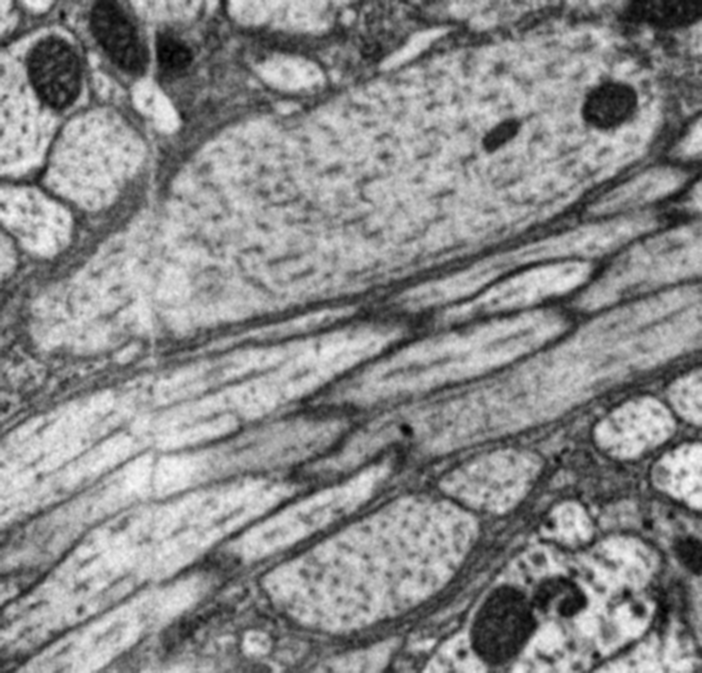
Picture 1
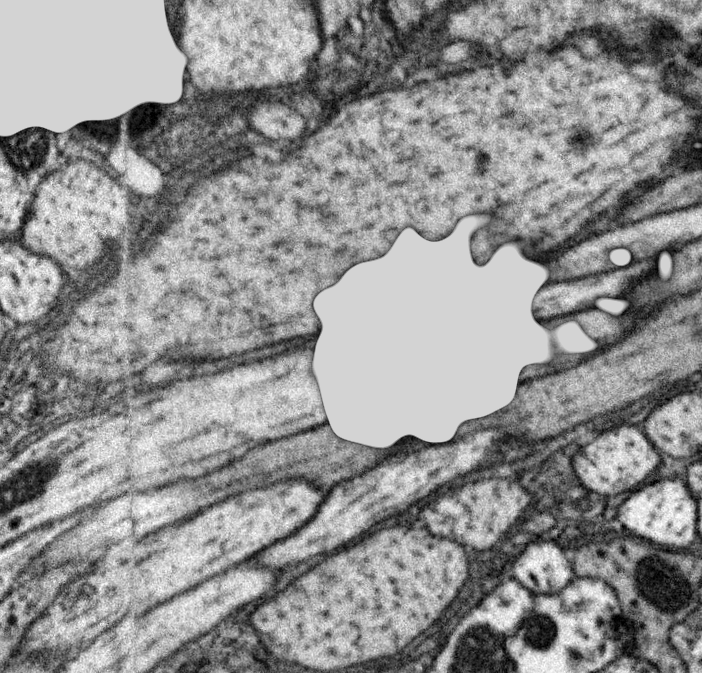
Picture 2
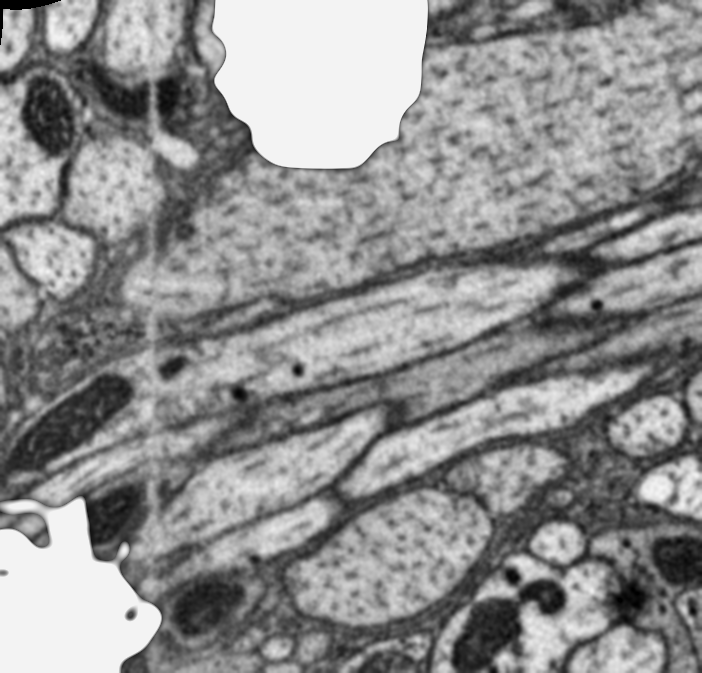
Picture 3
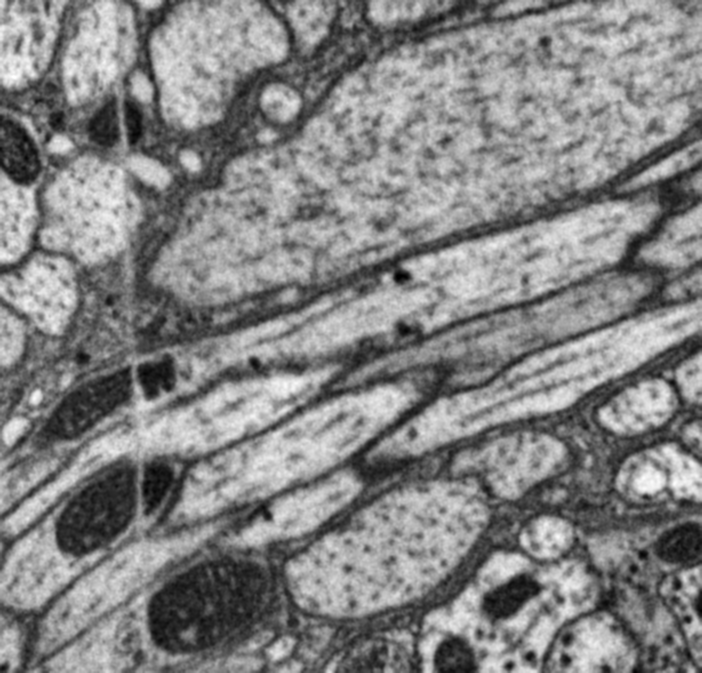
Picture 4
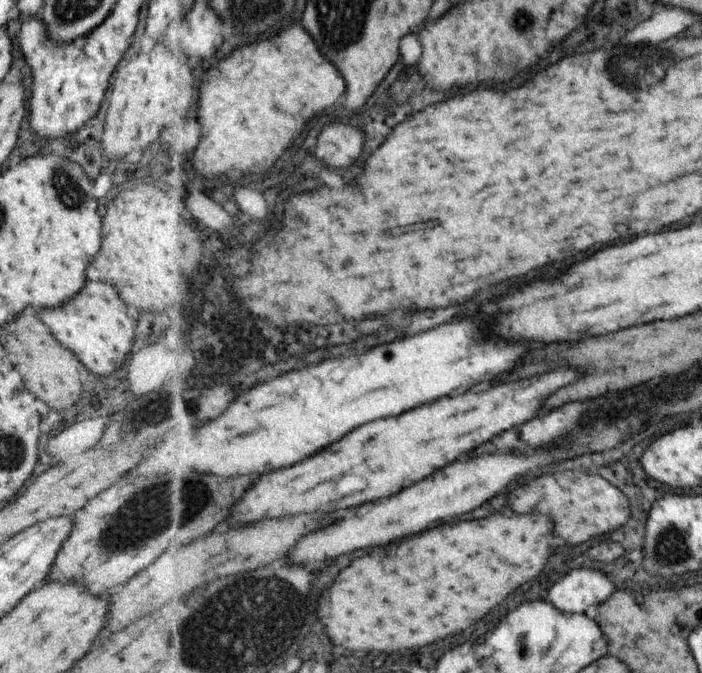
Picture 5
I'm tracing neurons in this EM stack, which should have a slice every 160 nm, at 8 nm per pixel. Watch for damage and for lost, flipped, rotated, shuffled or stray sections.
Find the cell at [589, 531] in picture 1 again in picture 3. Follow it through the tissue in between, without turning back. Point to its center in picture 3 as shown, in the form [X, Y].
[561, 542]

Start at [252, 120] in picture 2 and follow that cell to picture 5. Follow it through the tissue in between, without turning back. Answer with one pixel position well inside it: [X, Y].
[341, 144]

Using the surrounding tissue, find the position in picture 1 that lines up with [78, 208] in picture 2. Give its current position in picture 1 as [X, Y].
[105, 165]

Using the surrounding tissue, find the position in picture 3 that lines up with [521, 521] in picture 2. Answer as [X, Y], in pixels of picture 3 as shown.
[542, 487]

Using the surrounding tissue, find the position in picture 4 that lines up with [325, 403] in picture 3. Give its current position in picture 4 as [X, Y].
[308, 401]

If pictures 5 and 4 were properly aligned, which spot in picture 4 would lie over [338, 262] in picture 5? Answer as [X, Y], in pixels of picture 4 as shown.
[289, 231]

